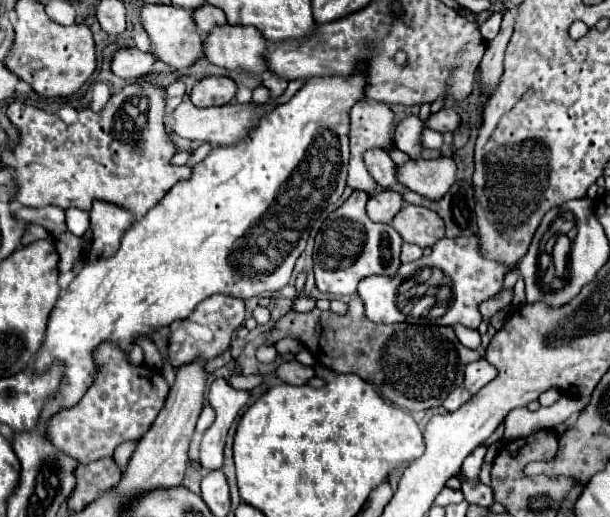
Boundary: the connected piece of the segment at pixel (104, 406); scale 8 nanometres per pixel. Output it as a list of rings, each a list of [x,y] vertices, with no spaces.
[[[104,342],[104,346],[94,352],[94,358],[98,364],[98,376],[90,390],[74,408],[58,412],[48,422],[50,442],[80,464],[112,456],[118,444],[144,436],[168,396],[168,384],[158,370],[152,372],[148,366],[130,366],[128,356],[112,342]]]

